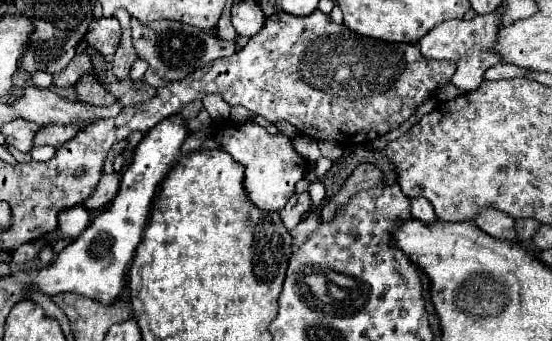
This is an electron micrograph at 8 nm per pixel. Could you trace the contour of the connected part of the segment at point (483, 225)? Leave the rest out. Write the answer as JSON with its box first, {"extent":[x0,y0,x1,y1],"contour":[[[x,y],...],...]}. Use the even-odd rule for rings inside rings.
{"extent":[473,209,515,241],"contour":[[[481,209],[481,213],[477,213],[473,223],[481,231],[489,233],[491,237],[499,237],[499,239],[507,239],[507,241],[515,239],[513,217],[497,211],[497,209]]]}

